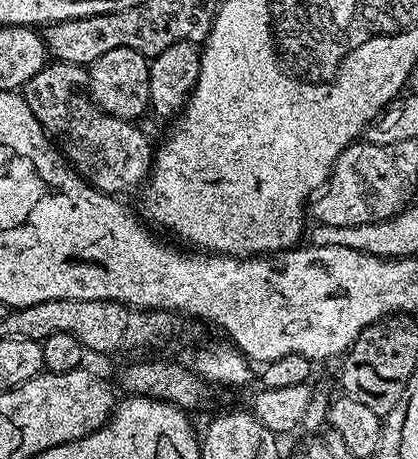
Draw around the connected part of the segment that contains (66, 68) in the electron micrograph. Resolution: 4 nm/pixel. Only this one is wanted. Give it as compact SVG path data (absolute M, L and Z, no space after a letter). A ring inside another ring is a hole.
M54 61L32 75L20 90L22 98L32 107L32 115L60 150L61 156L84 181L94 189L111 195L123 195L143 184L152 168L152 144L135 122L108 115L88 92L88 73L81 65Z

